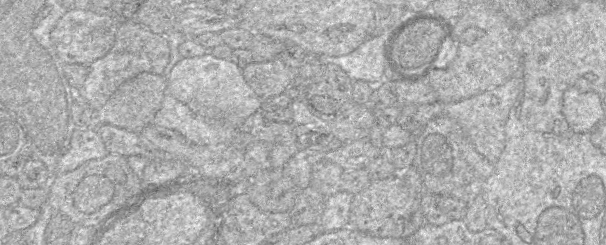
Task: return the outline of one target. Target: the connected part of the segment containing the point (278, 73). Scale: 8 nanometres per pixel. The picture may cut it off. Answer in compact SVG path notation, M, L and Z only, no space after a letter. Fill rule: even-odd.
M280 58L268 62L251 62L242 69L245 81L262 100L281 95L297 76Z

